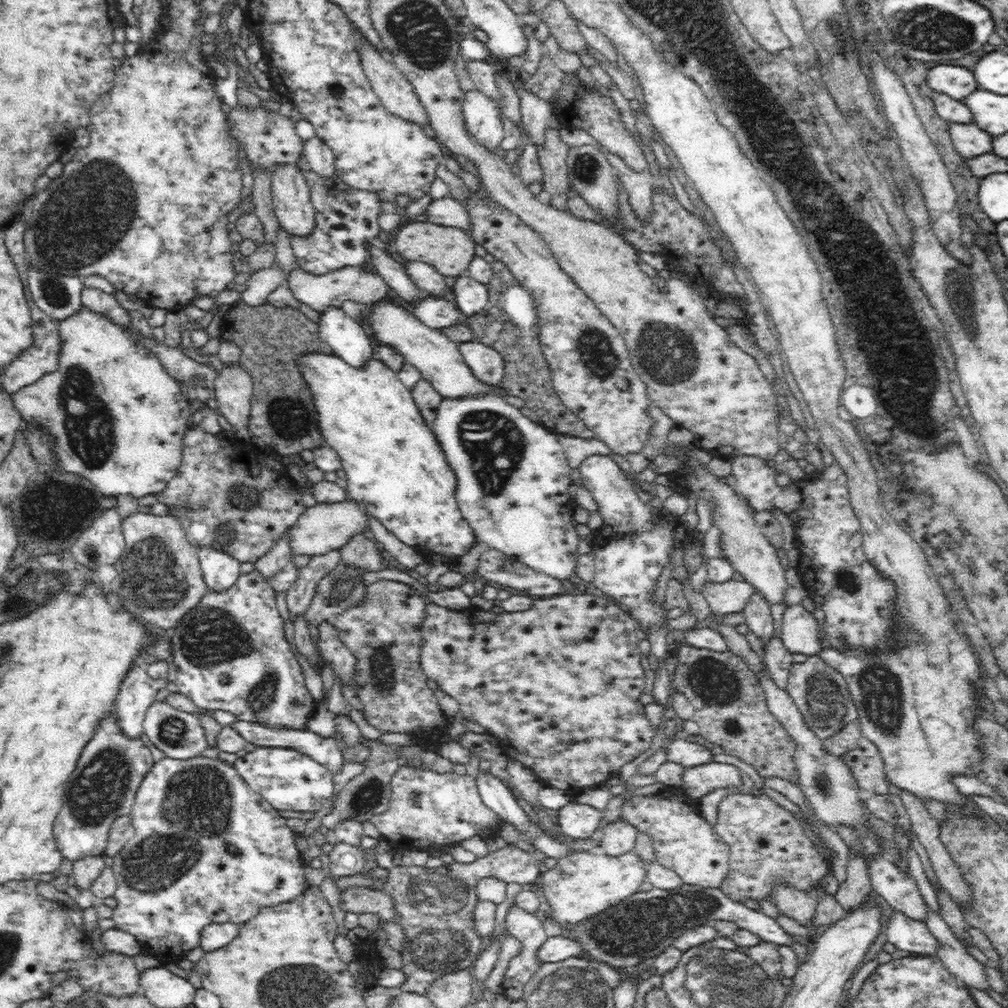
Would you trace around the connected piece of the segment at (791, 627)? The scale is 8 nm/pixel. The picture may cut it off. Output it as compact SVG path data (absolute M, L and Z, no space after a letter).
M802 605L786 606L782 614L782 635L780 640L784 647L794 654L816 655L824 649L818 641L818 625L812 613L808 613Z

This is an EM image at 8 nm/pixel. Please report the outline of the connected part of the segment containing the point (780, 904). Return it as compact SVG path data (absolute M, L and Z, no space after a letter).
M778 886L774 898L770 901L778 907L780 913L794 918L800 925L808 925L818 904L818 895L811 892L800 892L797 888Z

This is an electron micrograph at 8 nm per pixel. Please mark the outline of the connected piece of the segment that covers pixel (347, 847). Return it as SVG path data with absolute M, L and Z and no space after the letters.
M337 840L329 852L331 876L352 876L364 872L364 854L361 847Z

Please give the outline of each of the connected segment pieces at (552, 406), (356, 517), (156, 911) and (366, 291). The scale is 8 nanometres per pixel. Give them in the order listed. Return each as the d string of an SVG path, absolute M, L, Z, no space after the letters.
M495 260L491 264L491 269L493 270L493 278L486 285L489 294L489 304L479 314L468 316L462 313L461 319L464 324L471 328L474 340L496 349L503 356L504 376L500 384L498 384L499 392L522 398L525 401L525 406L536 413L539 422L557 435L568 435L586 440L594 439L594 432L588 429L584 421L576 417L566 407L553 389L552 373L542 352L542 344L539 342L538 314L536 313L536 306L531 292L515 280L514 275L512 275L502 261Z
M352 499L342 502L317 502L308 507L296 524L289 528L290 550L293 554L306 554L306 556L338 551L357 533L363 534L365 530L368 530L369 518L365 509Z
M165 757L152 764L151 771L143 777L136 792L134 804L130 812L132 824L135 830L134 838L124 845L123 853L113 857L114 864L111 867L117 880L115 898L118 905L113 909L113 922L116 929L133 934L142 944L143 950L152 954L160 963L177 963L180 954L190 950L194 944L198 946L198 934L202 934L212 924L240 923L251 920L263 907L281 906L283 903L291 903L296 896L303 894L307 888L304 877L304 865L306 857L295 844L298 833L289 829L286 819L278 815L276 809L268 801L239 776L235 768L220 758L194 757L188 760L176 760Z
M371 265L367 267L367 270L361 270L358 267L344 267L320 276L314 276L304 269L293 267L286 285L300 303L307 304L318 312L330 306L341 307L346 301L364 304L376 303L386 298L386 294L391 289Z

